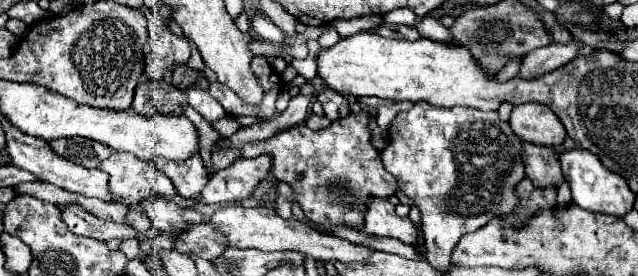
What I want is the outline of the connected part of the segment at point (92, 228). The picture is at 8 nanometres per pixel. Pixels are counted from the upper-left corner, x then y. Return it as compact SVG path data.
M74 204L62 206L60 210L62 210L62 218L68 224L68 228L78 236L90 236L90 238L98 238L104 242L108 242L110 238L118 238L118 240L130 240L130 238L140 240L142 238L142 234L136 232L132 226L100 220Z

